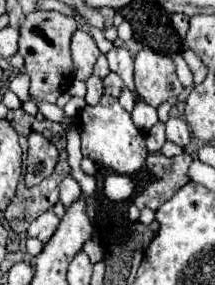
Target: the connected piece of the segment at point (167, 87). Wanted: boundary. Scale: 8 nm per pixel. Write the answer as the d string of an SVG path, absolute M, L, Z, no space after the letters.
M149 48L135 56L135 86L139 98L151 106L159 106L183 90L173 60Z

